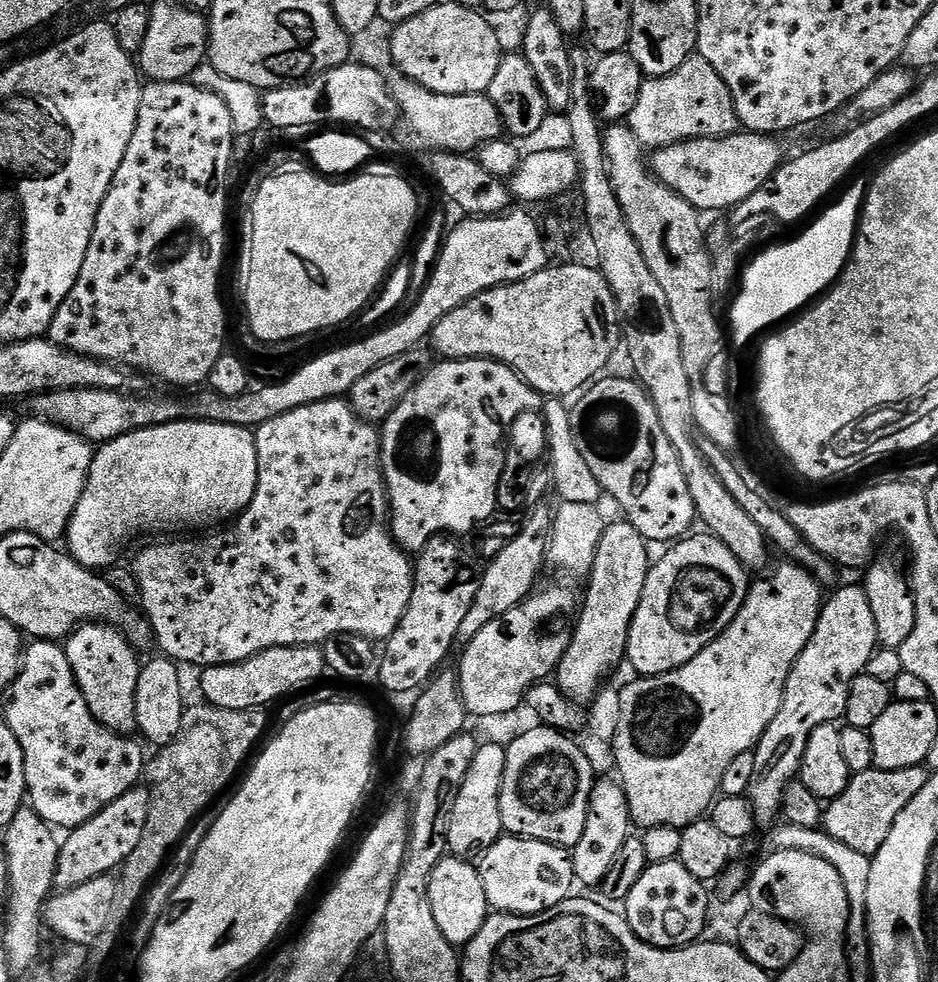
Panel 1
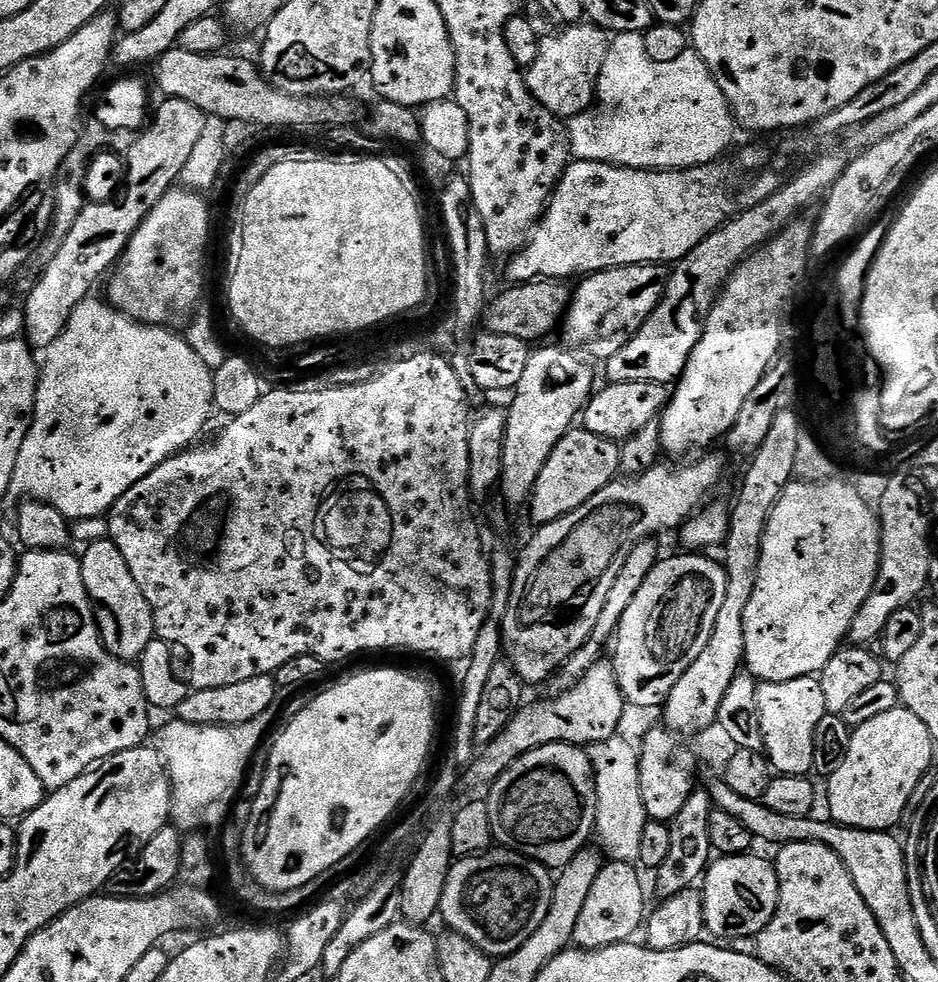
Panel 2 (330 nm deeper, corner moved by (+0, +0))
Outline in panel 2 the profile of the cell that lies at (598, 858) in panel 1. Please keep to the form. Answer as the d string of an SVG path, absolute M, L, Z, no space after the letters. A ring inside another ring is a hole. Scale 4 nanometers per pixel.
M612 860L605 863L604 868L594 878L594 887L586 897L586 903L582 906L582 914L578 917L578 926L574 926L574 938L572 944L578 948L605 948L611 944L622 944L633 939L632 936L641 931L646 920L646 907L644 908L644 884L640 881L641 873L631 863L623 860Z

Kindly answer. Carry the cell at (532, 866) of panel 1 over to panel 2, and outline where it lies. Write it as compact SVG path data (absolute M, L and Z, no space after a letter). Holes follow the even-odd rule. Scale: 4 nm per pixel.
M489 850L479 856L457 859L448 872L445 889L442 890L439 919L444 919L451 931L474 942L474 946L486 955L493 958L509 956L530 939L538 926L542 926L542 918L546 918L550 910L553 879L553 873L545 865L511 850Z

